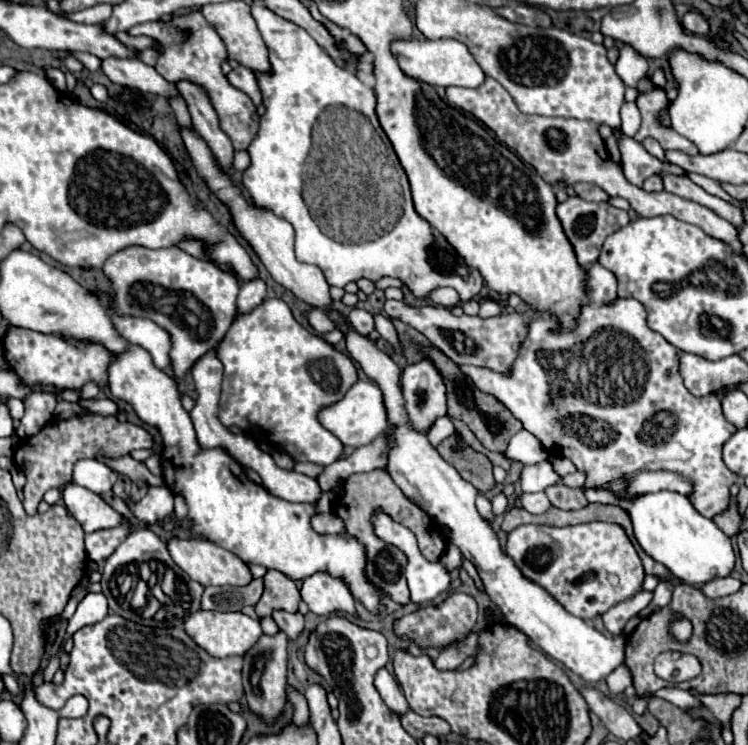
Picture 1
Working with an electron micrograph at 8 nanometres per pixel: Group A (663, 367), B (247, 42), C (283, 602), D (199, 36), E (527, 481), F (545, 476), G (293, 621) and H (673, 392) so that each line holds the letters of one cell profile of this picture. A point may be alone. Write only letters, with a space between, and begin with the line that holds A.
A H
B
C
D
E F
G

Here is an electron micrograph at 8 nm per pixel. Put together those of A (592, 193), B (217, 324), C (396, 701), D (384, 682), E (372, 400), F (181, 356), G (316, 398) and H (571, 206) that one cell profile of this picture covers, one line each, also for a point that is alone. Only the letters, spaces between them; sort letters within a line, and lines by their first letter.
A
B F
C D
E
G
H

